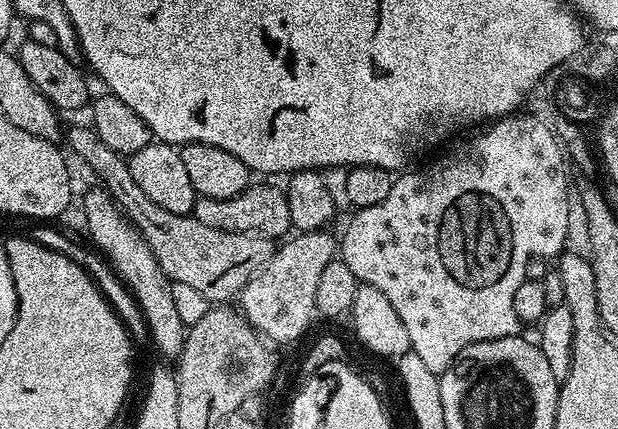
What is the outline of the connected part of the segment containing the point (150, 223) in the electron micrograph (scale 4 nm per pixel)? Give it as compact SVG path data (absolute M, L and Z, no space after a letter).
M73 126L65 140L72 152L95 172L101 172L102 185L110 193L132 225L142 234L153 250L162 272L172 283L186 284L201 292L210 302L221 304L240 295L244 286L272 258L276 245L268 236L258 233L219 231L204 226L194 215L177 215L158 206L133 179L127 160L101 142L90 126Z

